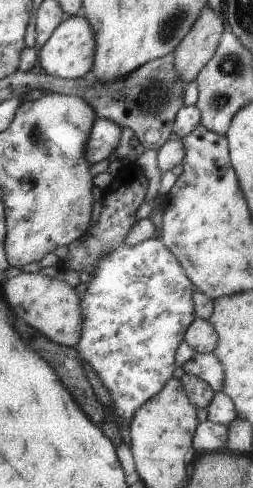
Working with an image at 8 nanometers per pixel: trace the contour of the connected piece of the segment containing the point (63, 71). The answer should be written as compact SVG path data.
M66 17L51 33L48 41L38 49L37 69L52 77L73 80L89 77L95 56L94 32L90 22L83 17Z

